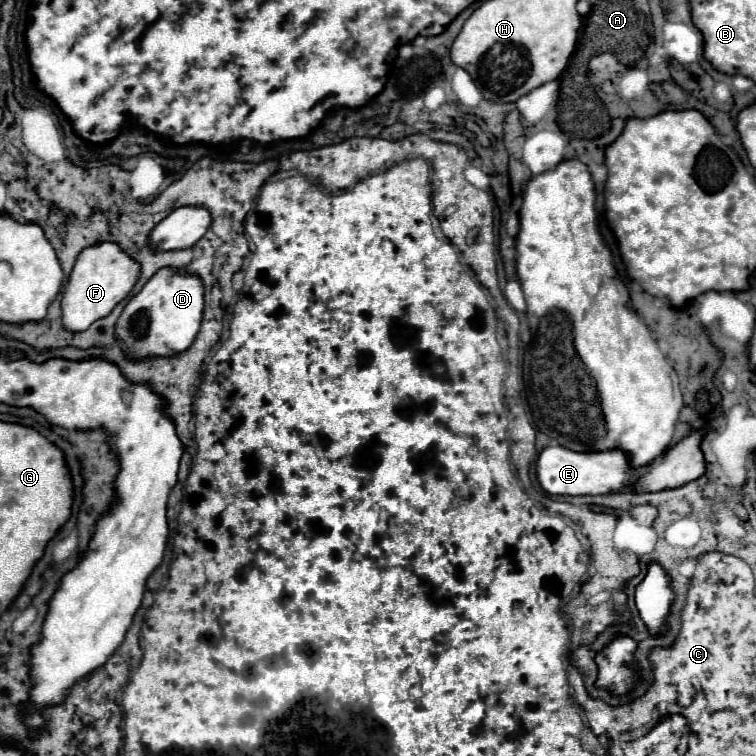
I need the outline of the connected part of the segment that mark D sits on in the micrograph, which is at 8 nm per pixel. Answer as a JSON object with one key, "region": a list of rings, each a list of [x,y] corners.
{"region":[[[174,267],[158,269],[146,285],[136,293],[124,307],[118,323],[116,335],[124,341],[126,353],[130,357],[152,357],[152,355],[174,355],[186,351],[202,321],[204,311],[204,283],[198,275],[180,271]]]}

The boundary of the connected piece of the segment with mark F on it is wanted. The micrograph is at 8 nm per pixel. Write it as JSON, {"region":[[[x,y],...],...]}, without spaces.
{"region":[[[98,241],[86,249],[76,259],[76,265],[68,277],[62,293],[62,323],[68,331],[84,331],[96,319],[106,317],[122,299],[128,297],[132,287],[140,277],[140,263],[132,259],[118,243]]]}

